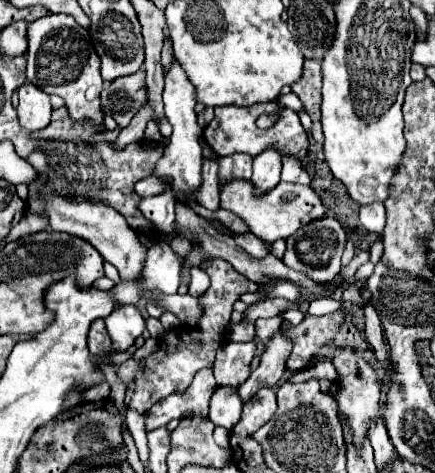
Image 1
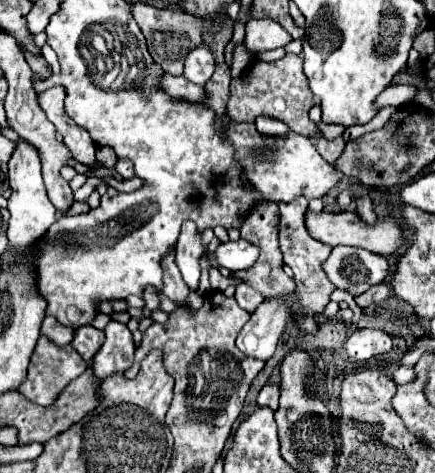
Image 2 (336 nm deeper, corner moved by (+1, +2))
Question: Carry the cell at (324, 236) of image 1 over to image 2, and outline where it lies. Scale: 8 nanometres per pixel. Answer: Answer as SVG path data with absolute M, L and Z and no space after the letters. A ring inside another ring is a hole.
M334 247L322 267L328 279L338 289L352 293L352 297L358 297L372 285L382 283L390 273L386 257L358 247Z

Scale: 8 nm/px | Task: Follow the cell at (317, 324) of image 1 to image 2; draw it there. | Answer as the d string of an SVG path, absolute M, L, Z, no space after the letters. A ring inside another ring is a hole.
M268 381L268 383L264 385L264 389L260 391L256 403L258 403L258 405L268 405L272 411L276 411L276 409L278 409L278 397L280 397L280 387L278 387L278 383Z

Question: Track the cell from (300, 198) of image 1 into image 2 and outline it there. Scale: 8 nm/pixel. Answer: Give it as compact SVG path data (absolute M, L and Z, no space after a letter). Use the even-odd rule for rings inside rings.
M322 211L322 213L306 213L306 227L310 231L312 237L316 237L318 241L326 243L326 245L352 245L352 247L362 247L368 249L372 253L378 255L394 255L402 245L408 243L406 235L402 233L402 227L392 219L392 217L384 217L378 219L374 225L364 223L356 213L352 211L340 211L340 213L332 213L332 211Z

